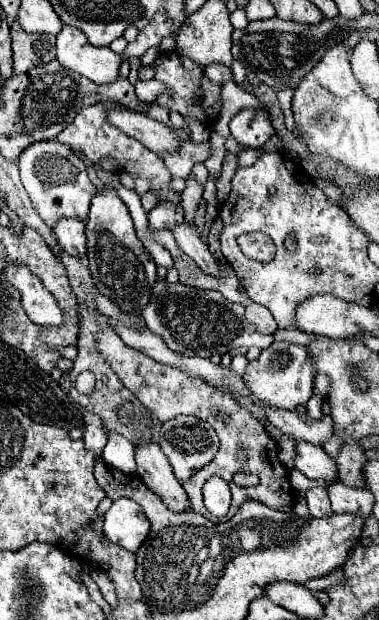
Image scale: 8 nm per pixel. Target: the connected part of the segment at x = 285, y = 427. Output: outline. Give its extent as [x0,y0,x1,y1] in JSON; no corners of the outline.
[259,405,333,445]

